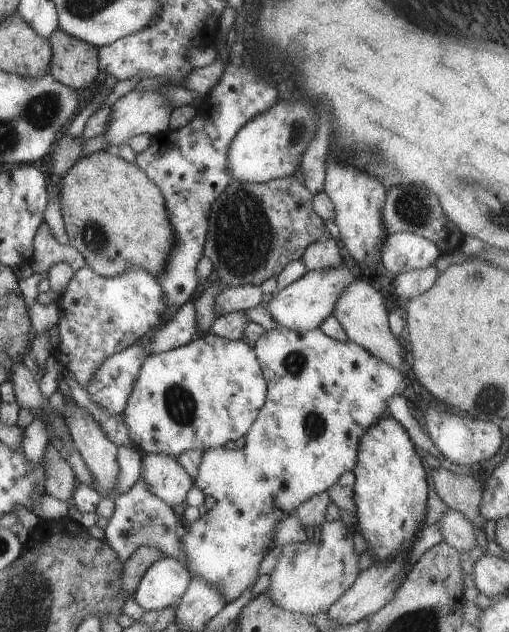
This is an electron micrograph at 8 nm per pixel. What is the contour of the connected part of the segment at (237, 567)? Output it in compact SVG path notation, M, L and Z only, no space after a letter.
M279 327L272 330L265 330L255 340L255 343L253 343L252 350L255 357L257 357L257 361L262 369L262 376L266 381L265 401L259 408L255 421L253 421L244 435L243 447L228 450L225 446L217 446L204 450L196 476L192 482L193 486L198 487L204 496L209 495L209 497L214 497L216 503L214 507L208 509L197 519L184 522L179 535L180 557L186 562L188 571L196 578L200 578L209 583L209 585L212 585L222 595L222 599L226 603L237 599L247 587L252 587L256 582L255 580L258 577L257 569L259 569L259 564L263 556L267 553L269 545L271 545L271 539L273 538L273 533L275 533L275 525L284 517L293 513L293 510L301 502L304 502L313 494L325 492L328 487L336 483L342 473L352 469L355 465L357 444L361 434L369 425L373 425L373 422L379 416L389 415L385 406L385 399L401 394L405 387L402 369L387 365L384 361L378 360L366 349L363 349L360 345L354 344L348 339L345 341L334 340L332 337L325 335L318 327L302 332Z

